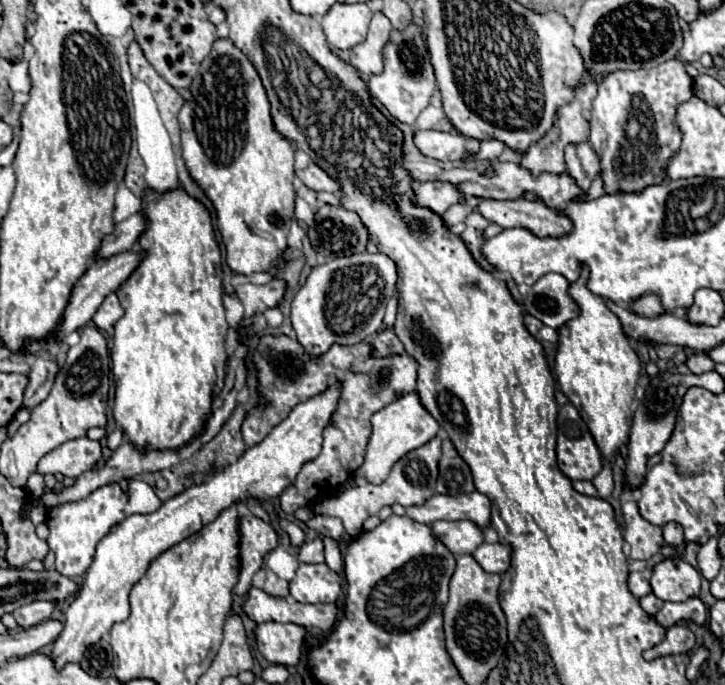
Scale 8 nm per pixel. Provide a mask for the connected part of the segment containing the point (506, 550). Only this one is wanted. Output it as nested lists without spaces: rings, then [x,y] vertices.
[[[482,542],[472,556],[476,558],[476,562],[478,562],[486,572],[504,574],[504,572],[508,570],[508,566],[510,566],[512,548],[510,548],[510,546],[504,546],[504,544],[500,544],[500,542],[496,542],[496,544]]]

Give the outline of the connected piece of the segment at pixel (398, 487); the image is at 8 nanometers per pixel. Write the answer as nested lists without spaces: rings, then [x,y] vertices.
[[[434,436],[430,442],[426,442],[424,446],[408,452],[404,458],[400,458],[390,476],[386,478],[384,484],[374,486],[374,484],[358,484],[348,488],[346,492],[342,492],[340,496],[334,498],[325,498],[318,501],[314,508],[314,514],[324,514],[324,516],[332,516],[340,518],[346,532],[350,536],[358,536],[362,532],[362,524],[368,516],[378,514],[378,510],[382,506],[392,506],[392,504],[402,504],[406,506],[420,506],[424,504],[428,498],[432,498],[436,494],[436,478],[438,478],[438,460],[440,460],[440,436]]]

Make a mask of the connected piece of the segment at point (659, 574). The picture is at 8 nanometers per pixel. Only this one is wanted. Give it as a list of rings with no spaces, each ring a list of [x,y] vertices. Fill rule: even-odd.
[[[680,558],[662,560],[652,572],[652,590],[664,602],[686,602],[700,594],[700,574]]]

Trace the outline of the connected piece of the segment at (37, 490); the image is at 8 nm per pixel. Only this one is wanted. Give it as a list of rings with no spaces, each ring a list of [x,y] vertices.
[[[34,472],[34,474],[28,478],[26,490],[28,490],[28,494],[30,494],[30,496],[38,498],[38,496],[44,492],[44,478],[42,478],[38,472]]]

